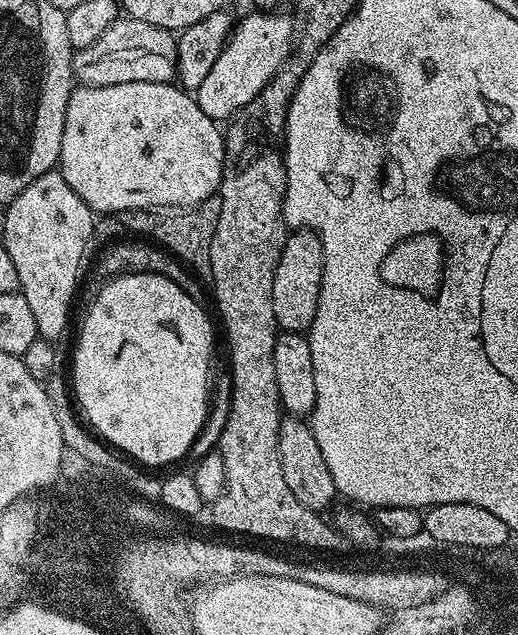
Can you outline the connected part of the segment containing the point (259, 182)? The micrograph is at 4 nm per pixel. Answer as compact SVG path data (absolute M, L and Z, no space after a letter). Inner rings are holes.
M286 65L278 71L277 76L273 78L273 80L268 83L263 90L257 94L255 97L255 101L251 101L247 106L238 111L236 115L233 116L232 119L228 120L227 126L224 128L223 134L225 136L225 168L223 169L223 173L221 174L221 186L219 188L219 194L221 197L221 208L219 209L219 225L215 225L215 237L211 237L211 249L209 252L211 253L211 273L208 278L213 282L213 291L211 287L211 299L213 295L213 299L217 302L217 311L221 314L221 319L225 322L225 339L229 342L229 371L233 374L233 392L229 395L229 416L225 419L225 428L221 431L221 448L219 448L219 454L221 456L221 460L223 461L223 465L225 466L225 488L223 489L223 493L218 499L215 500L214 503L211 504L211 511L213 511L213 519L218 523L219 526L222 527L225 531L234 531L237 535L254 535L257 539L274 539L277 543L298 543L301 547L310 547L313 551L337 551L341 547L341 543L343 544L343 536L340 531L337 530L336 526L327 524L321 520L322 516L318 514L316 511L312 511L311 509L307 509L302 505L298 499L295 497L295 493L291 493L291 489L287 489L287 481L283 481L283 469L279 465L279 445L277 444L277 438L279 437L279 425L281 424L283 418L283 408L281 402L279 401L279 389L275 385L275 341L277 340L279 334L279 328L277 326L277 322L275 321L275 305L273 304L273 298L271 297L271 285L275 285L275 269L279 265L279 257L281 256L281 250L283 249L283 245L285 244L285 237L287 234L287 228L285 225L285 220L281 213L281 206L283 205L283 201L285 200L285 152L283 150L283 136L285 134L285 118L287 117L287 113L289 112L289 102L293 99L293 94L295 93L295 89L297 88L297 82L301 79L301 71L295 69L292 71L292 66Z

